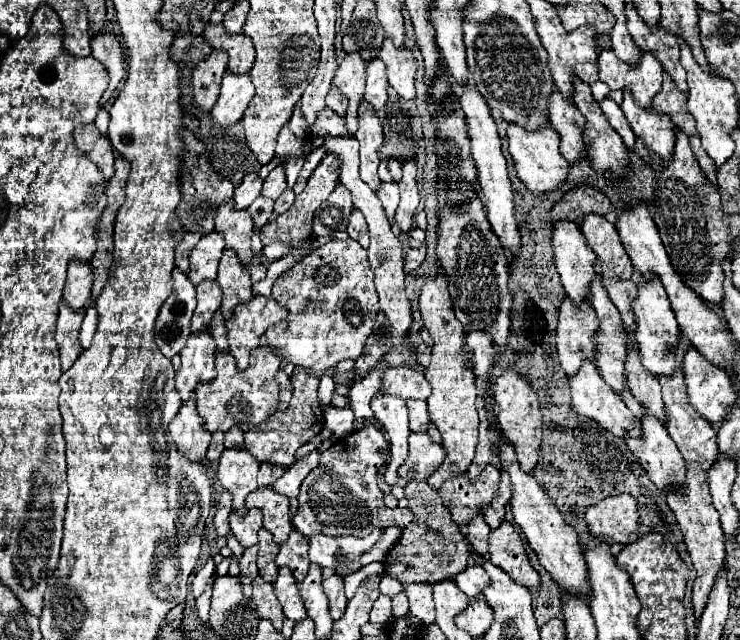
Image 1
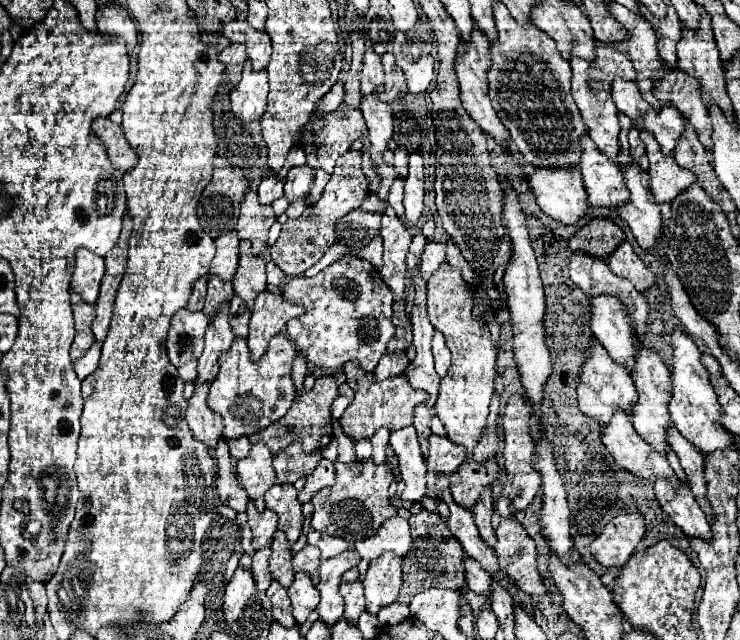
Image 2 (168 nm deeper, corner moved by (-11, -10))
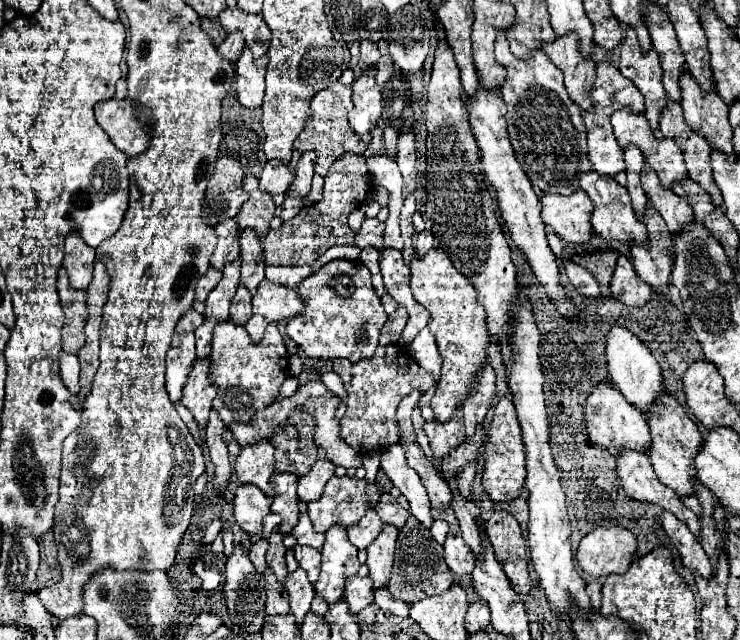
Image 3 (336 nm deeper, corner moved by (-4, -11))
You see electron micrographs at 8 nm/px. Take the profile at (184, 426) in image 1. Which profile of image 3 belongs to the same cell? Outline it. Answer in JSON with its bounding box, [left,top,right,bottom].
[181,358,217,430]

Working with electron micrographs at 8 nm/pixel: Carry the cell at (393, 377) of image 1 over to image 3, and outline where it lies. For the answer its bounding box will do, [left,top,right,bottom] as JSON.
[333,346,435,454]

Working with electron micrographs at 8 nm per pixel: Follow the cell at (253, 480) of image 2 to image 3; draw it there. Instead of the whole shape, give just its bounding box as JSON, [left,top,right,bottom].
[235,440,273,496]

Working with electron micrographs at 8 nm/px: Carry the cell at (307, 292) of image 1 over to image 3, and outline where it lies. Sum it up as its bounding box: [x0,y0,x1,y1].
[285,260,387,362]

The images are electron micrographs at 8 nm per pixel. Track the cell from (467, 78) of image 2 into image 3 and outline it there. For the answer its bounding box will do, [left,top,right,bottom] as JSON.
[465,82,577,318]

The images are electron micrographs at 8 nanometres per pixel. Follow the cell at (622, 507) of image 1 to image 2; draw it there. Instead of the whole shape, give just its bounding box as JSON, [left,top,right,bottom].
[590,513,646,567]

